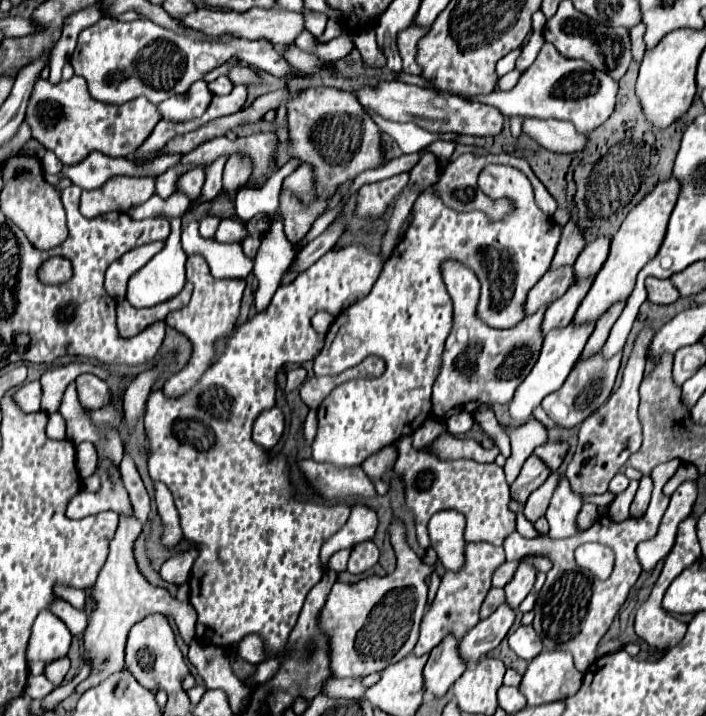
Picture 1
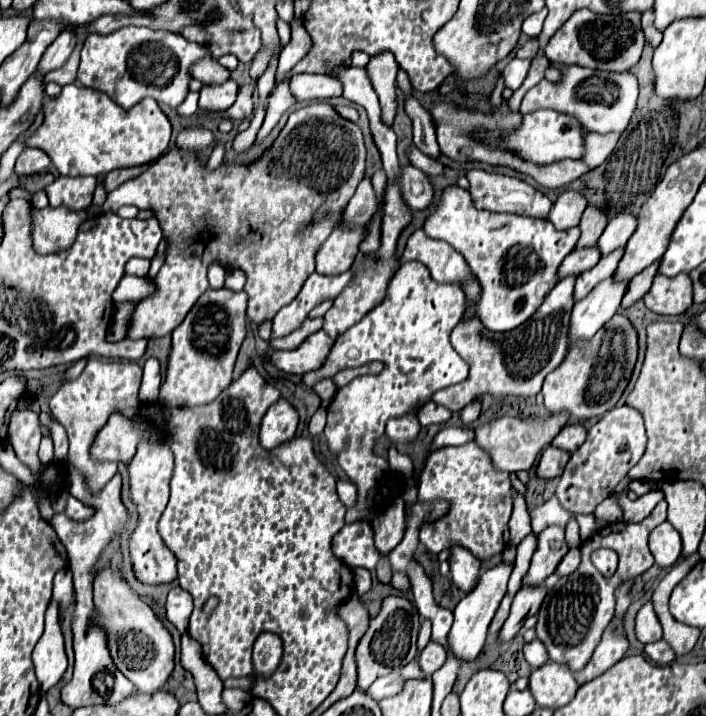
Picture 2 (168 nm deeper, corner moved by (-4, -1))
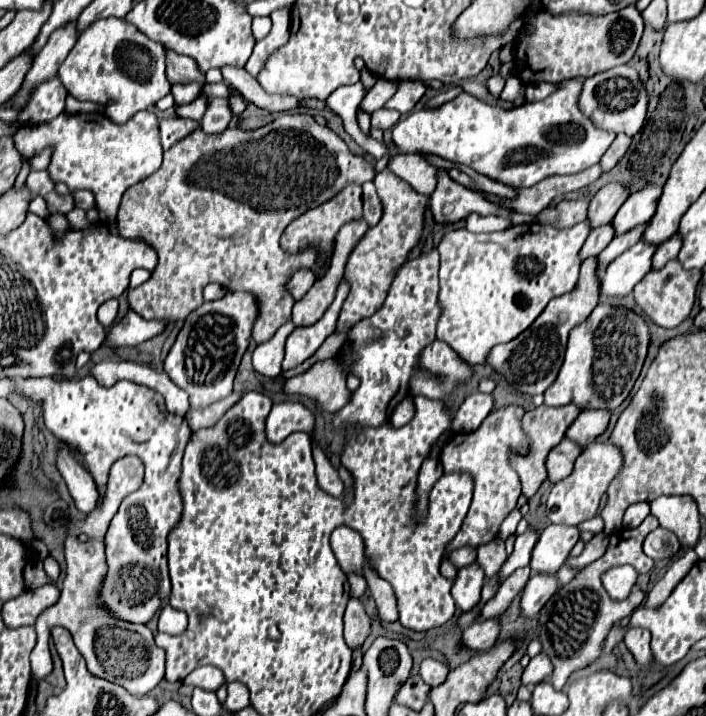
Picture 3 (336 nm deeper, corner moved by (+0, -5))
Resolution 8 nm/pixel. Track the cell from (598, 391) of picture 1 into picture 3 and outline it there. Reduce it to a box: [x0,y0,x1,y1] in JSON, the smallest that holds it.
[545,303,651,409]

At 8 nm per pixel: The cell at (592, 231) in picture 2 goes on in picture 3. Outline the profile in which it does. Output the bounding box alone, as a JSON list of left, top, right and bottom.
[587,183,629,227]

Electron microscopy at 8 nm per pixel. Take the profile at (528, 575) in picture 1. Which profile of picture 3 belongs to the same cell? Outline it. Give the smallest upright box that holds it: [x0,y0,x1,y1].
[531,525,579,573]

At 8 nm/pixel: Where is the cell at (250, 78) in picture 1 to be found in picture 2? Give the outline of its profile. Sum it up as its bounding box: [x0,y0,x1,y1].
[191,59,231,85]

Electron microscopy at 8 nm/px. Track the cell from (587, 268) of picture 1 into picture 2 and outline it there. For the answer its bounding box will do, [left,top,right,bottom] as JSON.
[597,213,637,255]

